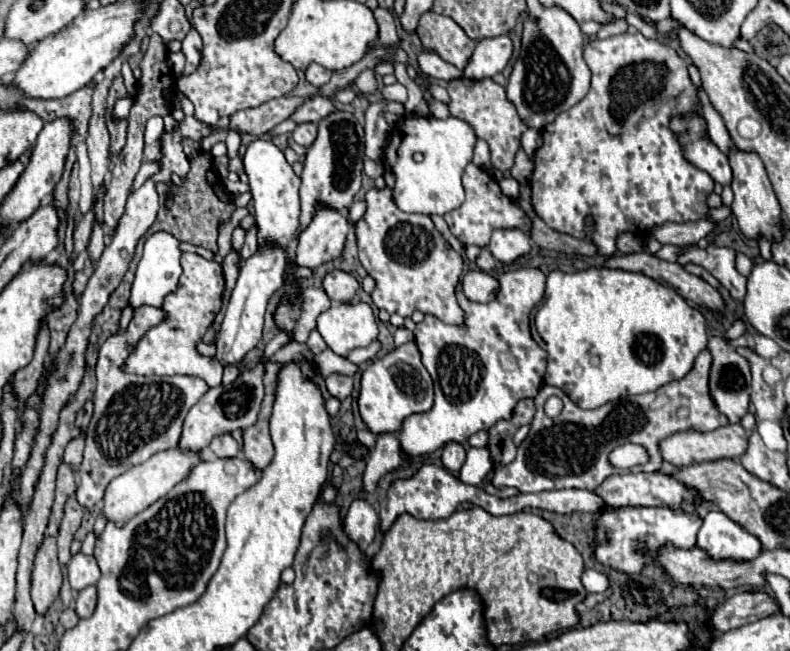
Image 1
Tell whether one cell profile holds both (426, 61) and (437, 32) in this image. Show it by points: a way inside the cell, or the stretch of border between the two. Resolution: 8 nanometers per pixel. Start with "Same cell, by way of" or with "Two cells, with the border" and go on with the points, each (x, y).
Two cells, with the border (424, 47), (435, 50), (443, 60), (450, 62), (453, 66), (463, 71)

